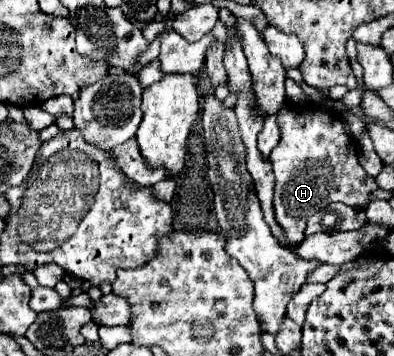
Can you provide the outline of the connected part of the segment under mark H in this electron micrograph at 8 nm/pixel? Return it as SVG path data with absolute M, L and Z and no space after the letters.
M286 101L286 105L278 111L278 125L280 125L280 143L276 145L268 161L276 175L274 187L276 221L286 231L290 243L300 243L304 239L306 217L328 207L332 201L340 201L356 209L366 207L368 195L376 191L378 185L360 167L356 151L350 151L352 137L344 131L344 121L338 113L324 109L320 105L314 107L314 103L306 101L304 103Z

